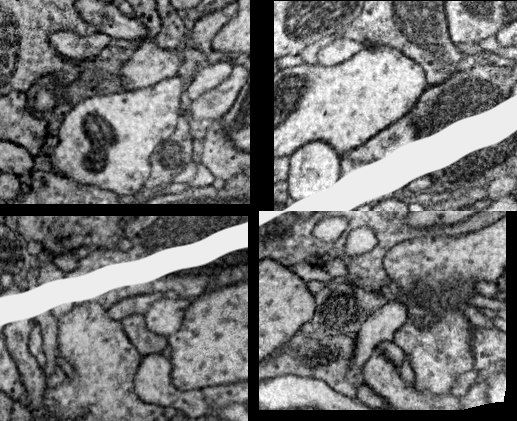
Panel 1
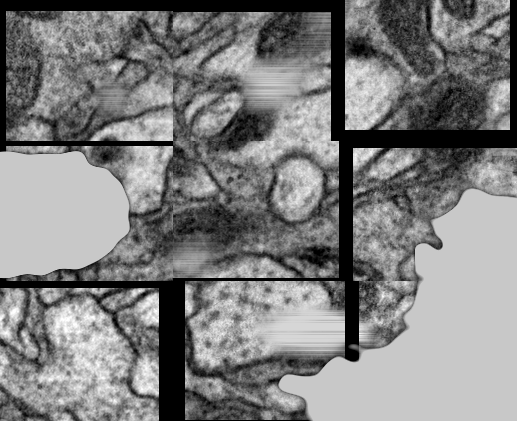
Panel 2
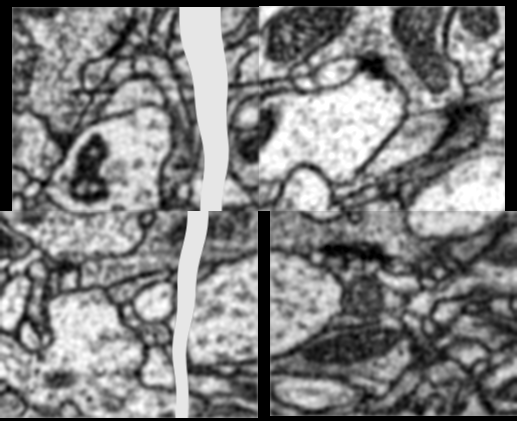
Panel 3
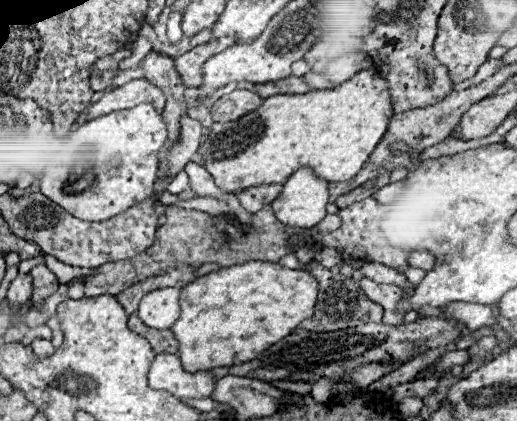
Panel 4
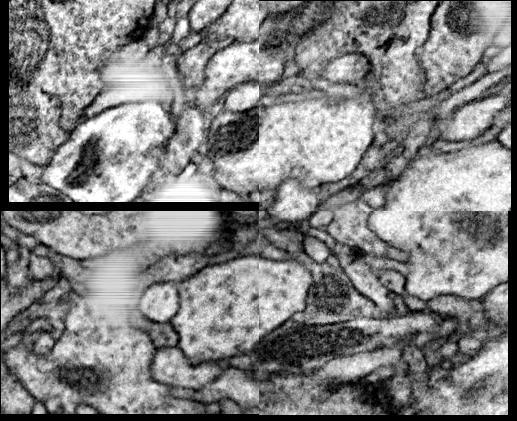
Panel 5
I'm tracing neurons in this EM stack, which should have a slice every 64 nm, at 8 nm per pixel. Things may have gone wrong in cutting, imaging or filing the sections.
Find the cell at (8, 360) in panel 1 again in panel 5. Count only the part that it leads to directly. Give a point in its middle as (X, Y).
(100, 361)

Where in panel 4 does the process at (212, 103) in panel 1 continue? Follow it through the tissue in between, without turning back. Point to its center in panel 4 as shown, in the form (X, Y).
(239, 103)

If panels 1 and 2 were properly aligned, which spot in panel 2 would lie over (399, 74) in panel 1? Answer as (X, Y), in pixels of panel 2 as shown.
(383, 76)

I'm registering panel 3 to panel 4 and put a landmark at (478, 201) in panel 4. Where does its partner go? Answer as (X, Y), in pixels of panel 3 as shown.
(474, 206)

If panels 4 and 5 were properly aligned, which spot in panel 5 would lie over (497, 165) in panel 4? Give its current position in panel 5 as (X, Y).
(490, 165)

